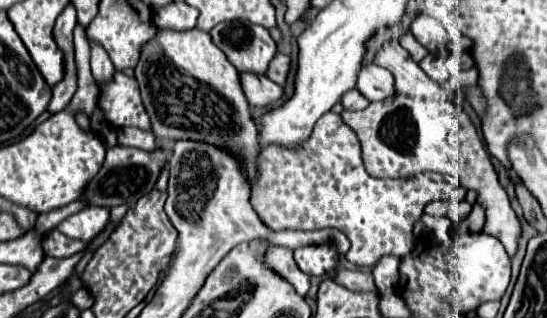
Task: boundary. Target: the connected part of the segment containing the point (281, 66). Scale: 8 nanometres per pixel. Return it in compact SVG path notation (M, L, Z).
M277 54L275 60L273 60L271 66L269 66L267 76L269 76L273 82L285 86L285 82L287 82L287 74L289 74L289 68L291 68L291 56Z

